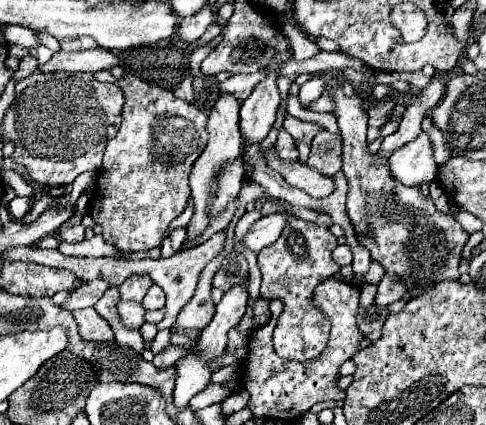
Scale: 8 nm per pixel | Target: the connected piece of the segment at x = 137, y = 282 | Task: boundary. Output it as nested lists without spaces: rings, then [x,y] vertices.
[[[131,275],[129,279],[125,279],[121,285],[119,285],[119,293],[123,299],[131,299],[131,301],[141,301],[149,289],[153,281],[149,277],[143,277],[143,275]]]

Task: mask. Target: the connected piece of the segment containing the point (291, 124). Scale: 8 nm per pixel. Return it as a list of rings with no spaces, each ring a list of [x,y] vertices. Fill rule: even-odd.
[[[285,113],[285,121],[283,121],[283,129],[297,139],[297,149],[299,149],[299,159],[303,159],[307,163],[309,159],[309,147],[311,147],[311,139],[321,131],[319,125],[315,123],[305,123],[299,121],[295,117],[291,117],[289,113]]]

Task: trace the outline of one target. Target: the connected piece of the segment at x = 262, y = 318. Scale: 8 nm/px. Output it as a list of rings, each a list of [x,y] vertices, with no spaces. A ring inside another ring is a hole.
[[[257,297],[253,303],[253,323],[255,327],[265,325],[269,321],[269,299]]]

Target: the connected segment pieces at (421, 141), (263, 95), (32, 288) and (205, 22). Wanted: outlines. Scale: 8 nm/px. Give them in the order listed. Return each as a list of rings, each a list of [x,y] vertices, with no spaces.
[[[421,131],[413,141],[399,147],[391,157],[389,165],[393,177],[399,177],[403,185],[429,183],[437,175],[437,163],[433,159],[433,145],[427,131]]]
[[[279,55],[269,61],[269,65],[263,69],[265,79],[257,83],[247,101],[241,105],[241,133],[245,141],[261,143],[275,123],[275,113],[281,103],[281,95],[275,81],[279,77],[281,63],[283,59],[279,59]]]
[[[5,261],[1,287],[7,293],[23,297],[53,297],[57,291],[73,291],[81,283],[75,273],[57,267],[43,267],[25,261]]]
[[[209,1],[203,5],[203,9],[191,17],[183,17],[181,19],[181,25],[179,25],[179,33],[181,33],[181,39],[187,41],[187,43],[193,43],[197,41],[211,23],[217,23],[219,15],[211,9]]]

